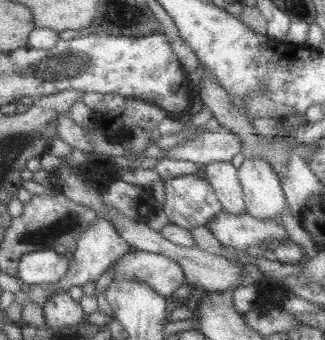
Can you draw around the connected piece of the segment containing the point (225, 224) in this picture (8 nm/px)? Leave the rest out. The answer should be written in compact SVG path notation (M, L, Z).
M219 211L205 227L222 246L233 249L247 249L249 245L270 242L269 246L273 246L279 241L289 240L283 225L276 223L274 218L262 221L245 212L231 215Z

